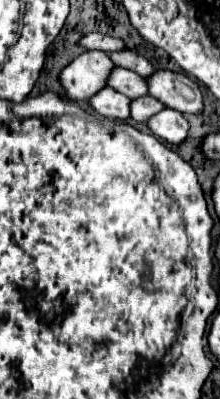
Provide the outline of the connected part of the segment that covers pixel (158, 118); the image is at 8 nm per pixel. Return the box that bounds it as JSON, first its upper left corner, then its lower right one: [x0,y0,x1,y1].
[146,108,190,144]

